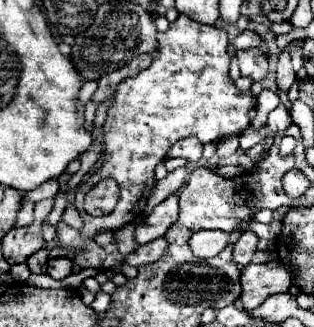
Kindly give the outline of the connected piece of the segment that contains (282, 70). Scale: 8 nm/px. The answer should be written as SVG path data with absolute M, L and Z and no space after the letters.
M285 48L285 50L279 52L277 58L279 58L279 60L277 60L277 84L279 84L281 90L289 92L291 84L293 84L295 78L297 78L297 76L295 76L295 70L293 70L293 66L291 66L291 54L289 54L289 50Z

